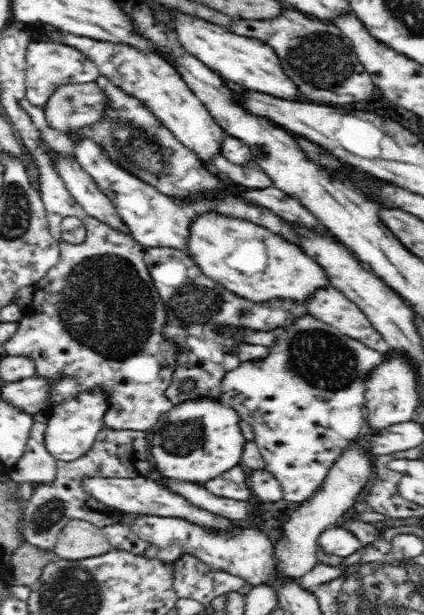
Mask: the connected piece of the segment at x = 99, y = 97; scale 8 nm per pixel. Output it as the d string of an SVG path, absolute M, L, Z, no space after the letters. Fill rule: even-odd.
M92 82L64 84L45 102L44 115L52 129L70 136L82 126L104 120L106 102L104 91Z

